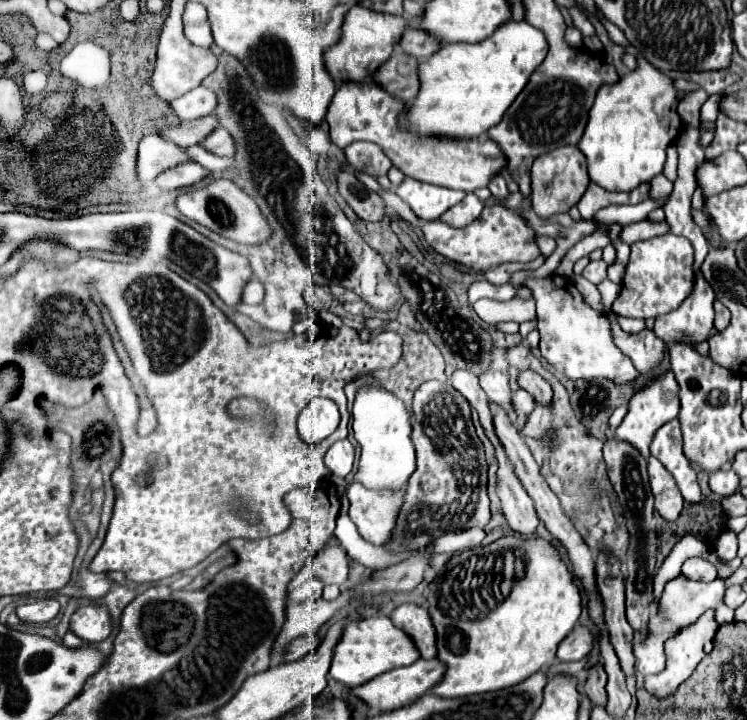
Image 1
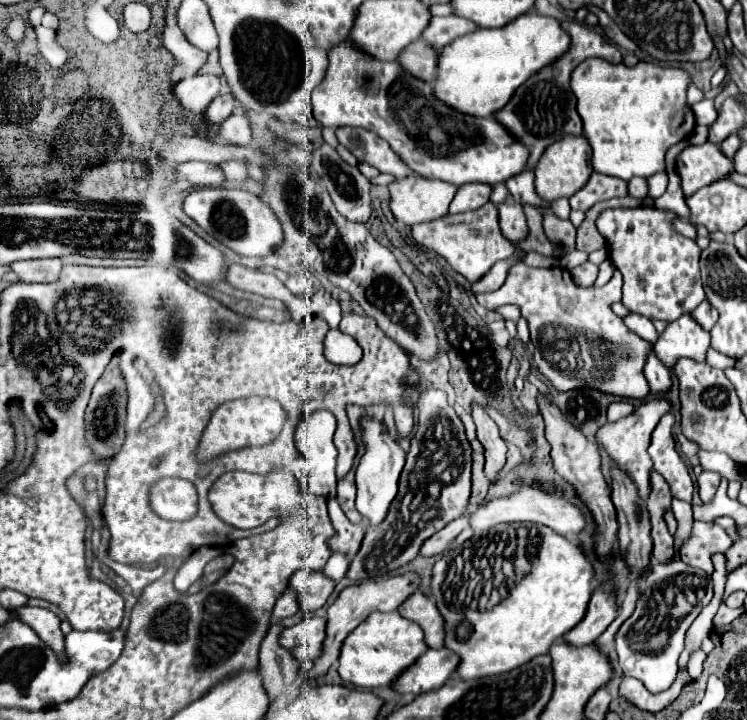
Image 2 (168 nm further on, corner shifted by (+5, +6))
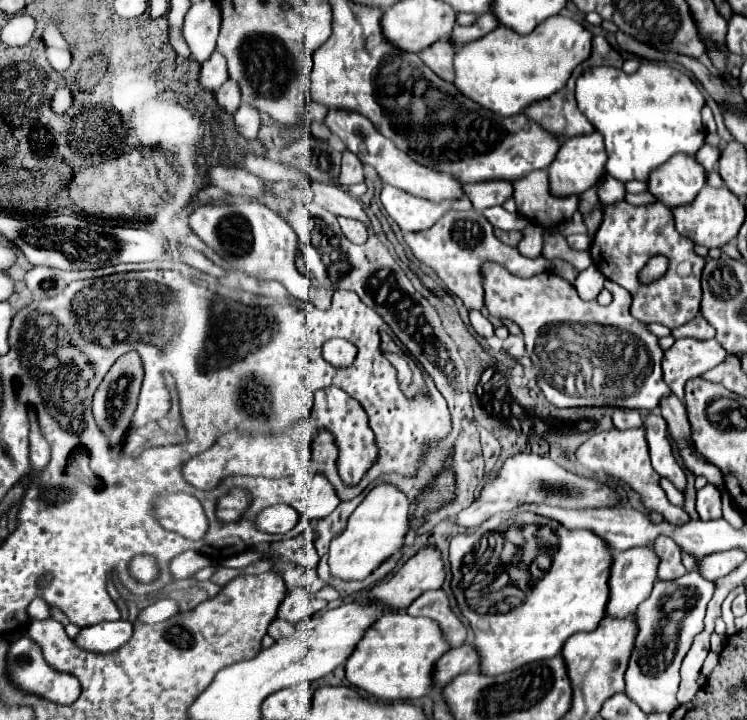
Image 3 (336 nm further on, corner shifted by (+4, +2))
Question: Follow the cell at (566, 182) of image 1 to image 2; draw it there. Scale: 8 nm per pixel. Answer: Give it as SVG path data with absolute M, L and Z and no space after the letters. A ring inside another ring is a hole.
M564 136L550 144L544 154L538 160L538 166L534 170L536 174L536 194L544 202L554 202L558 198L570 198L574 192L578 192L590 178L592 166L590 166L590 144L584 136Z

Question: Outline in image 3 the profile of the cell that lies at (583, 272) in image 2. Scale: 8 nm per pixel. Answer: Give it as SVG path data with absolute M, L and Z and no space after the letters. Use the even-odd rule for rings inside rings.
M589 266L577 276L575 288L581 300L595 300L597 294L603 290L603 282L605 282L605 276L601 276L601 272L597 272L595 266Z

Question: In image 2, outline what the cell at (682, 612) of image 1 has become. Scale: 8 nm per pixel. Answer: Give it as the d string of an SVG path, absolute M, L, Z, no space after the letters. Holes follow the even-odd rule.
M654 562L634 614L616 632L616 650L624 676L642 680L650 692L666 690L674 682L678 670L678 658L684 650L684 634L710 600L712 580L706 572L690 568L684 562Z

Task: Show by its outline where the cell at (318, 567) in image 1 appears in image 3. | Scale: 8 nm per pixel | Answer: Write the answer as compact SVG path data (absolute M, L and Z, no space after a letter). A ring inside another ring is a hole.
M293 588L293 590L287 590L287 596L281 602L277 616L281 620L289 620L291 624L299 624L301 620L313 616L323 608L325 608L323 600L311 598L311 594L305 588Z

